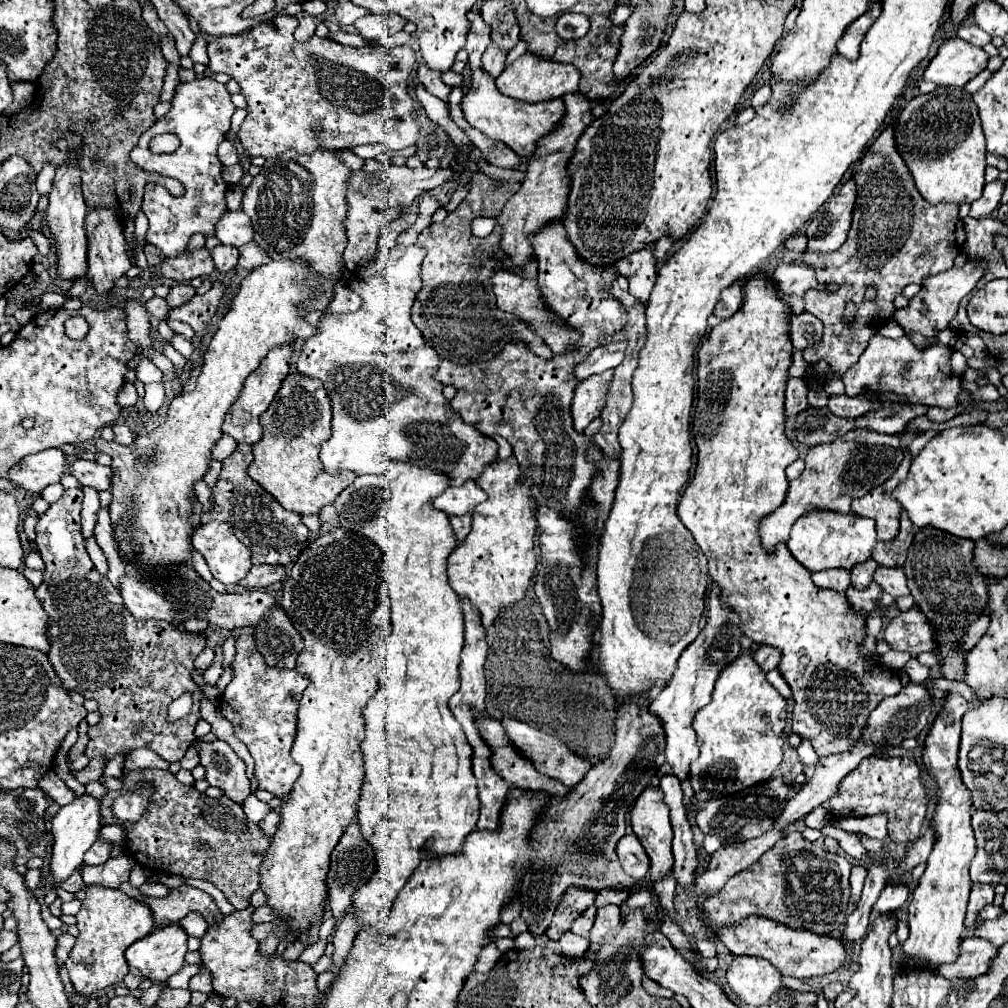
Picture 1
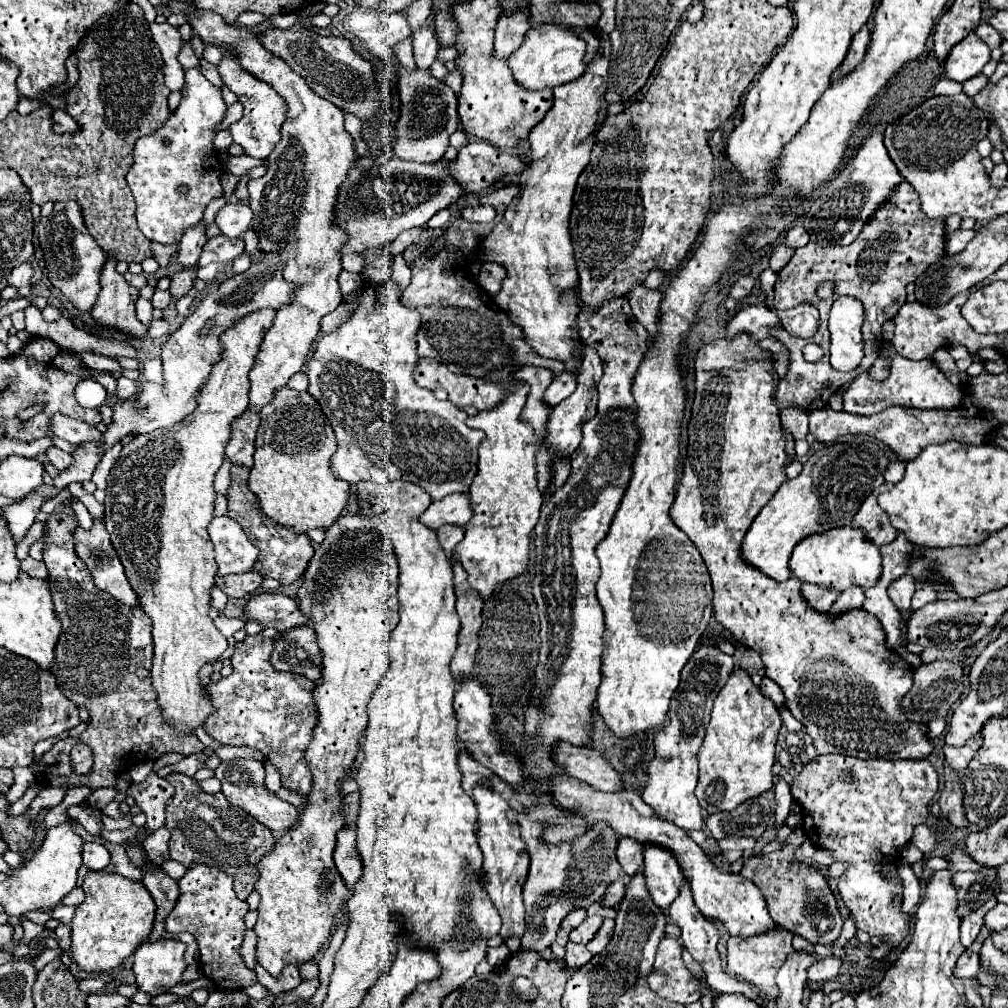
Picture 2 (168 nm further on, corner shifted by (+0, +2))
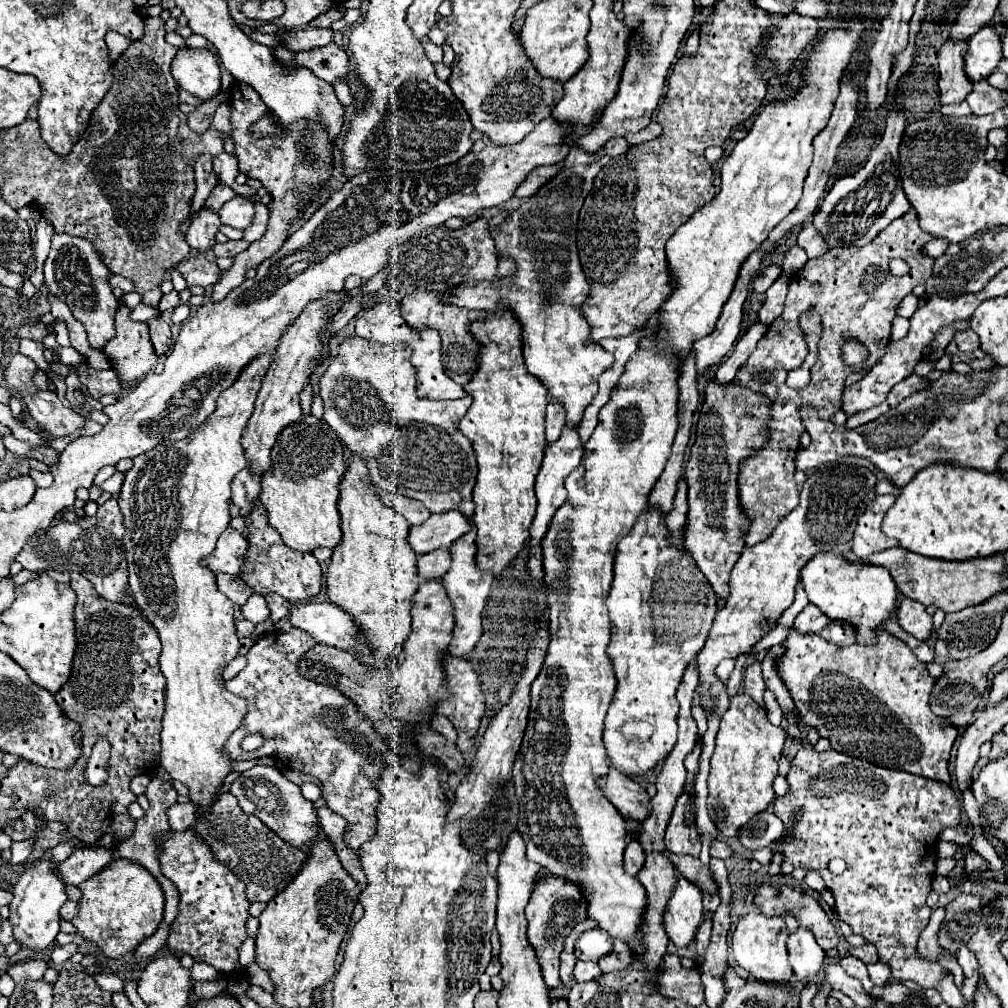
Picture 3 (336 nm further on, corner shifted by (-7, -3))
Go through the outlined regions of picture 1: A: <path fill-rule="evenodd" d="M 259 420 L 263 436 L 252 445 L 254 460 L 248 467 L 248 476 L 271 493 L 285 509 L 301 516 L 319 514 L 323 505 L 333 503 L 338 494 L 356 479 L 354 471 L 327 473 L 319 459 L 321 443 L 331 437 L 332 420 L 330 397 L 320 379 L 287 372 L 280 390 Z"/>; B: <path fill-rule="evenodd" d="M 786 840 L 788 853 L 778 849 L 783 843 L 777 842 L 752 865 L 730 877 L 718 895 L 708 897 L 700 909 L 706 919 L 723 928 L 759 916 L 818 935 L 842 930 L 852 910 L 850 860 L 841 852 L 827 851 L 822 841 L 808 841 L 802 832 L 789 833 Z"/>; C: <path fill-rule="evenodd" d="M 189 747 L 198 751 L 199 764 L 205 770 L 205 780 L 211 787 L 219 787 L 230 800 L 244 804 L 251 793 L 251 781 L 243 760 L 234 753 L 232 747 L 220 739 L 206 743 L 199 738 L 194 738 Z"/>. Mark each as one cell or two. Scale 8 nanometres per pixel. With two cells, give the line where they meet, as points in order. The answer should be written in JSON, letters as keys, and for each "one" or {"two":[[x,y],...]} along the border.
{"A":"one","B":"one","C":"one"}

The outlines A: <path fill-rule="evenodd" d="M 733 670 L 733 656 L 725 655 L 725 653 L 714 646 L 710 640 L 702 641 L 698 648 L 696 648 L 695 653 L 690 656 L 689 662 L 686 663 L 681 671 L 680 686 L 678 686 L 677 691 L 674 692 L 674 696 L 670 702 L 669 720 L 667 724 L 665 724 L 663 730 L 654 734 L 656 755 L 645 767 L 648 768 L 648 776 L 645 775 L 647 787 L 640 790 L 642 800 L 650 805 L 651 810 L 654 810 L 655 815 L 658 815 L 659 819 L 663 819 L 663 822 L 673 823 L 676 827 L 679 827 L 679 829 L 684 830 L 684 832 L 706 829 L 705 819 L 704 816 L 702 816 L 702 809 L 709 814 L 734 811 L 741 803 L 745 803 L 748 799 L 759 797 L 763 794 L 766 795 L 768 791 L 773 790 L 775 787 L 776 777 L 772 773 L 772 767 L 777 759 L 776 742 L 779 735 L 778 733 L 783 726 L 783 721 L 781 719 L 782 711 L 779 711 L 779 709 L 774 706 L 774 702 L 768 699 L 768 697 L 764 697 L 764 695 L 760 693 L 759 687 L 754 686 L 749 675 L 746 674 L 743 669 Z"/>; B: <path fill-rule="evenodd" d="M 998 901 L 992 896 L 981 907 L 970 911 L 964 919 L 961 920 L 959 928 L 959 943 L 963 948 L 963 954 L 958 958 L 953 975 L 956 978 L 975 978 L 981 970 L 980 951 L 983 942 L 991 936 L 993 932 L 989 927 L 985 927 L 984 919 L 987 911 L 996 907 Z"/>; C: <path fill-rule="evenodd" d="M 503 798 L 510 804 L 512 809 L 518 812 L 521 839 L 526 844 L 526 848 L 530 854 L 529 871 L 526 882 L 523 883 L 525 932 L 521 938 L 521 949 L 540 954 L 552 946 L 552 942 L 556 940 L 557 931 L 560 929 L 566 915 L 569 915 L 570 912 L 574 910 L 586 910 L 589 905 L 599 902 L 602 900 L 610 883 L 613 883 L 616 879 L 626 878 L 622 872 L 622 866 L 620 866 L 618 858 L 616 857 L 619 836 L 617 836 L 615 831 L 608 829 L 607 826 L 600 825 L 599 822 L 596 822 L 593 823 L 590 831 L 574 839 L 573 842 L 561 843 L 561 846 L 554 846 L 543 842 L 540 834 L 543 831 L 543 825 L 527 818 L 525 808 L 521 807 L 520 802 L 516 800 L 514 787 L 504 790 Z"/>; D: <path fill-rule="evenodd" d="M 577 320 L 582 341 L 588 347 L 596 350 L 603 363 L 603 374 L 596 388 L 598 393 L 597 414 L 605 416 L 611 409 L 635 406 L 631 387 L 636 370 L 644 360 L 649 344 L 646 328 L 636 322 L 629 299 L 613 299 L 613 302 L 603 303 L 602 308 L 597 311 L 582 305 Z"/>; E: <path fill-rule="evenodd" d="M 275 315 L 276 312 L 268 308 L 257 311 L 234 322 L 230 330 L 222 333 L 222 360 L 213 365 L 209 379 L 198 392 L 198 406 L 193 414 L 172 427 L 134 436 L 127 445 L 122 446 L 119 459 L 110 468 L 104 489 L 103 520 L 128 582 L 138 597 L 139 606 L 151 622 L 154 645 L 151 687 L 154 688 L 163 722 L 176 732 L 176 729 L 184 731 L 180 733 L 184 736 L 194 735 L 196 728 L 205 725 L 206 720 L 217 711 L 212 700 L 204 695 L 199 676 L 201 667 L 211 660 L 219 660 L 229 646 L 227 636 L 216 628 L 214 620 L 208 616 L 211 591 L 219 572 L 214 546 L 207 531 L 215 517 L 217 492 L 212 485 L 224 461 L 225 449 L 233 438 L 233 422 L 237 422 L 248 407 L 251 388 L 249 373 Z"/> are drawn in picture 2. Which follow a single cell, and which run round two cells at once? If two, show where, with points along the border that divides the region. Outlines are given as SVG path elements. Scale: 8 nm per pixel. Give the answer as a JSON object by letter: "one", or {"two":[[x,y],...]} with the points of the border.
{"A":{"two":[[733,671],[715,696],[709,721],[696,754],[698,777],[694,793],[701,809]]},"B":{"two":[[984,925],[979,929],[977,936],[971,944],[964,950]]},"C":"one","D":"one","E":"one"}

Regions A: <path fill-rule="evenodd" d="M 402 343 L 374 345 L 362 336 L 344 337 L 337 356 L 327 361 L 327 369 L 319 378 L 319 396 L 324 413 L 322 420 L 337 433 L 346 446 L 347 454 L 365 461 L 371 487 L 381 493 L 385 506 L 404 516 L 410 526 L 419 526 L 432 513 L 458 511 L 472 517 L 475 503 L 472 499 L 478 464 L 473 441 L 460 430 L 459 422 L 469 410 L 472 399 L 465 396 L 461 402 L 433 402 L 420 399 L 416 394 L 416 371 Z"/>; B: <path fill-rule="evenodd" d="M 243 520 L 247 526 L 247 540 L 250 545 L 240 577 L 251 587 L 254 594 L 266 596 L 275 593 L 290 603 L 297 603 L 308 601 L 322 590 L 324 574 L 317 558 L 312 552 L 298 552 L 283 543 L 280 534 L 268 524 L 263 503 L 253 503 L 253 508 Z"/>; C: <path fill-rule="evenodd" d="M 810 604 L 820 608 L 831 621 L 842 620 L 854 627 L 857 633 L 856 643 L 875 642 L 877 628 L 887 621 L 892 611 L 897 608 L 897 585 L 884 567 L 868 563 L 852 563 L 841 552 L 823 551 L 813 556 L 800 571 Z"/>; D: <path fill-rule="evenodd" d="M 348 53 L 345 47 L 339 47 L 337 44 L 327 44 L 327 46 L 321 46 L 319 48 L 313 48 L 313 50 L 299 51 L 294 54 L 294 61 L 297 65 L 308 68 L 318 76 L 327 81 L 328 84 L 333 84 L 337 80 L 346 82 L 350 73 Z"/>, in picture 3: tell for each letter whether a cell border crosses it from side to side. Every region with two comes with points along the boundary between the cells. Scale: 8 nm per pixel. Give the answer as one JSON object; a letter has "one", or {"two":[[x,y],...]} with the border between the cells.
{"A":{"two":[[381,494],[384,492],[402,493],[421,501],[432,512]]},"B":"one","C":"one","D":"one"}

